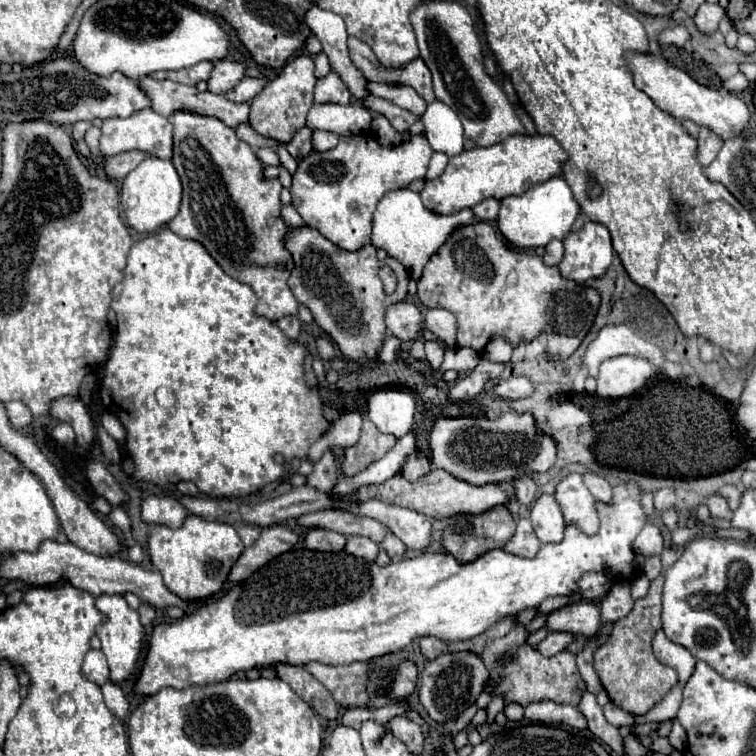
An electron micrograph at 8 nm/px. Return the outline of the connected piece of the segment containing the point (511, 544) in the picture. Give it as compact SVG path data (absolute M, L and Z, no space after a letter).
M521 518L517 522L517 530L515 530L513 538L503 546L503 550L509 552L509 554L523 556L523 558L533 558L537 554L539 546L541 546L541 542L539 542L539 538L533 532L531 520L529 518Z

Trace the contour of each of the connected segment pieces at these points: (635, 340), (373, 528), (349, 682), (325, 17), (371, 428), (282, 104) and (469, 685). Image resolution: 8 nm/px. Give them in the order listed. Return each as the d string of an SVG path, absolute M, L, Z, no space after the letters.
M609 324L603 326L597 334L597 338L587 346L587 352L583 354L583 366L589 370L589 376L597 376L599 364L607 358L619 356L619 354L637 354L637 356L649 356L655 366L659 366L659 372L669 376L671 380L687 380L683 376L683 370L679 364L665 360L661 348L655 344L639 338L629 326L625 324Z
M321 510L321 512L311 512L299 518L299 524L303 528L325 528L325 530L333 530L339 532L343 536L367 536L373 542L381 542L385 538L385 534L389 532L389 528L373 518L367 516L359 516L347 510Z
M309 662L305 666L331 694L337 694L337 704L343 708L361 708L369 702L367 682L371 674L369 662L353 662L349 666L327 666Z
M311 6L305 12L305 22L311 28L313 36L317 36L317 40L321 42L323 52L329 56L331 68L345 80L351 94L357 100L365 98L369 94L369 90L365 88L367 80L365 76L361 76L359 68L353 68L353 62L349 60L347 30L341 16L329 10L323 10L319 6Z
M365 420L359 442L355 446L345 448L345 458L341 462L343 474L347 478L355 476L357 472L365 470L369 464L383 458L393 448L393 444L397 444L397 436L383 434L377 430L377 426L373 422Z
M301 54L295 60L291 60L275 80L269 80L263 86L263 90L251 100L249 124L255 128L255 132L267 138L275 138L279 142L289 142L295 136L295 132L305 126L305 116L313 106L313 88L317 82L313 70L313 58Z
M473 652L441 654L435 660L431 660L421 674L419 700L435 722L447 722L463 714L471 704L475 704L487 680L489 680L489 670L485 668L479 654Z

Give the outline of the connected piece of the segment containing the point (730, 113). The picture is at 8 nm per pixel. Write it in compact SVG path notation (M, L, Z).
M627 52L625 56L629 60L629 70L633 72L637 88L641 88L663 112L671 114L673 118L691 120L697 126L707 126L721 140L729 140L729 138L739 136L745 130L745 126L749 124L751 112L739 96L705 88L705 86L697 84L687 72L673 68L663 58L657 58L655 54Z

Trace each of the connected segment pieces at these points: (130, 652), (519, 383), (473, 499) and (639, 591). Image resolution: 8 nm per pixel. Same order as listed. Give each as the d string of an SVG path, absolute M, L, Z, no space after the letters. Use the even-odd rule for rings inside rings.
M99 596L97 598L97 608L109 616L109 620L101 628L97 628L97 636L101 638L101 650L103 650L103 654L107 656L107 662L109 662L111 682L121 684L135 674L137 662L141 658L143 636L145 636L143 634L143 624L139 622L137 610L129 608L125 604L123 596Z
M513 378L513 380L499 380L495 392L507 400L521 400L529 396L529 380L527 378Z
M435 469L431 470L429 474L421 476L419 480L415 482L409 482L399 474L395 474L393 478L385 480L383 484L371 484L371 486L359 486L355 490L355 496L359 502L365 502L367 498L379 498L383 502L389 502L389 504L397 504L397 506L403 506L403 508L411 508L411 510L417 510L429 518L449 518L449 516L455 516L455 514L481 514L497 504L507 504L509 498L503 490L501 484L487 484L485 488L477 488L477 486L471 486L471 484L465 484L463 480L459 482L457 478L449 476L449 472L445 470Z
M645 574L637 576L637 580L633 580L633 598L635 598L635 600L637 600L637 598L643 598L643 596L647 594L647 590L649 590L649 580L647 580L647 576L645 576Z

